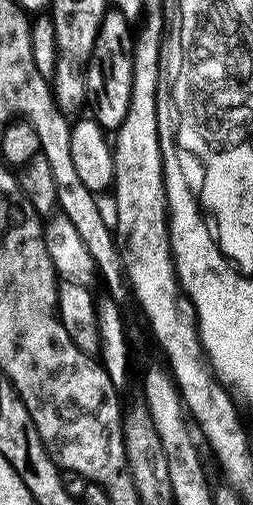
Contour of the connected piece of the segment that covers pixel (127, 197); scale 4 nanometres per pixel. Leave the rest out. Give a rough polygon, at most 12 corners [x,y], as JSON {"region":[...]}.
{"region":[[134,50],[113,234],[155,341],[198,333],[168,243],[161,56]]}

